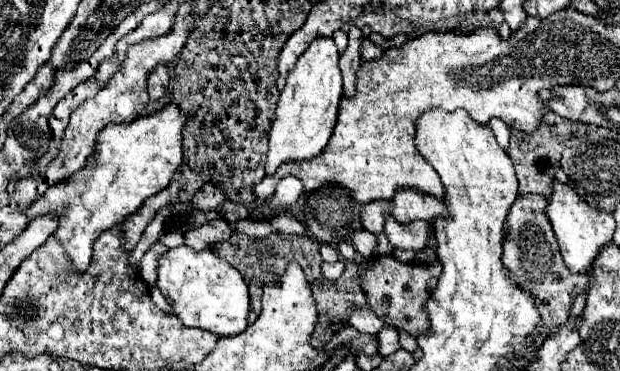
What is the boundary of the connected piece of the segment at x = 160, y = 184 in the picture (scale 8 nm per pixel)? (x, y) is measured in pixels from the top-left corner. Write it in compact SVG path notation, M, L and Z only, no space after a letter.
M167 105L159 113L139 117L131 123L111 123L101 131L97 139L97 153L93 163L73 175L67 183L63 181L51 187L25 211L29 219L45 213L55 213L59 217L59 225L53 231L53 237L59 239L59 243L65 247L77 273L87 271L93 255L93 245L103 231L109 231L129 215L137 213L145 199L169 185L175 169L183 161L183 125L185 117L177 105Z

